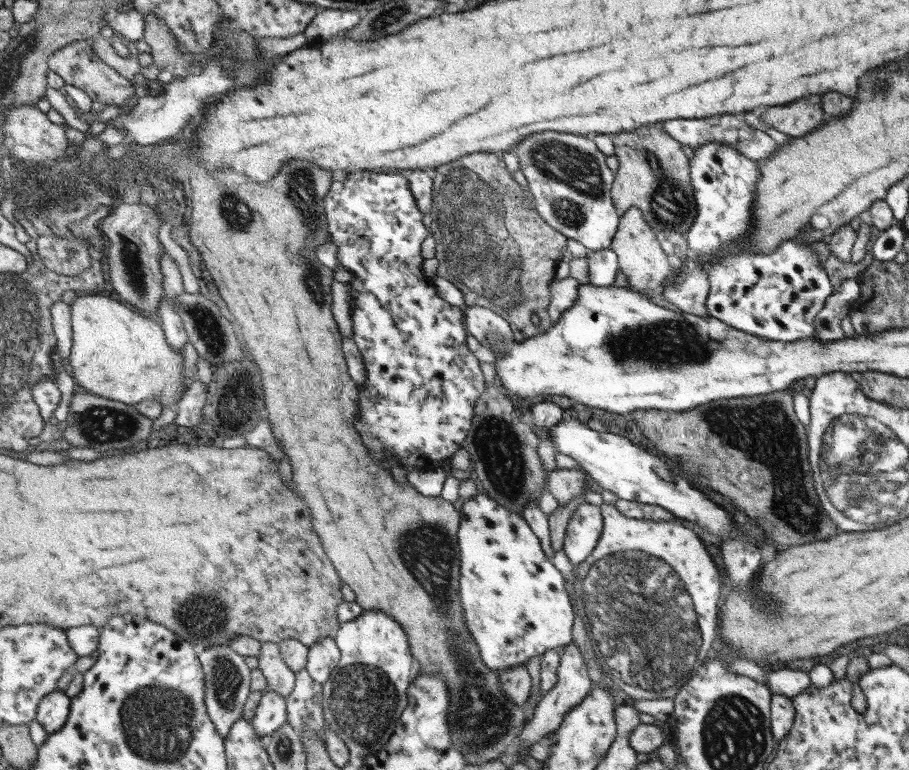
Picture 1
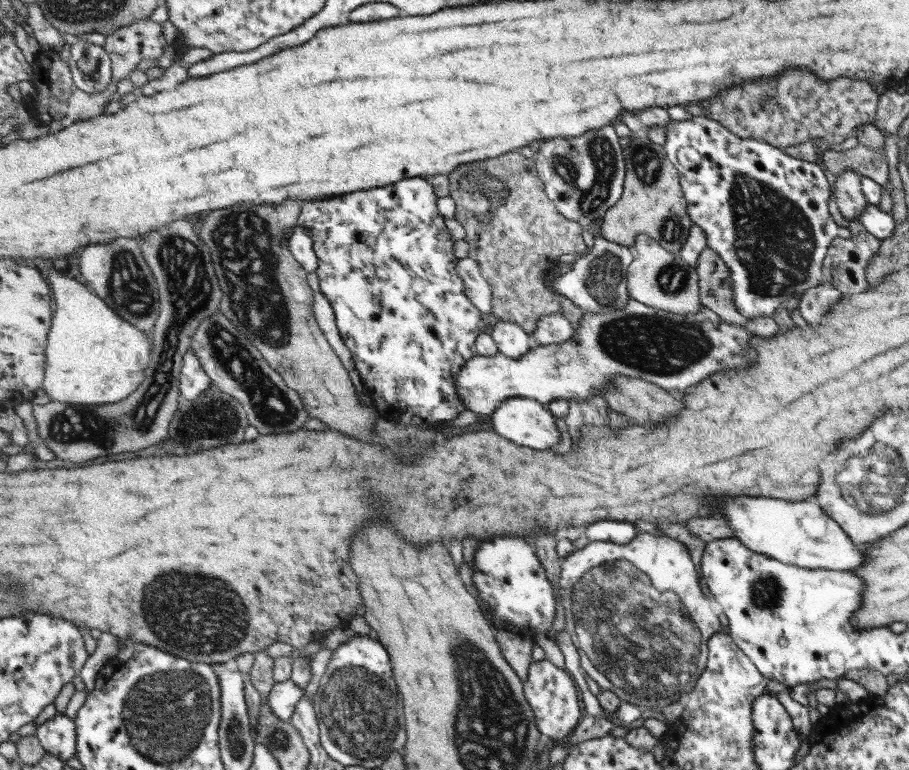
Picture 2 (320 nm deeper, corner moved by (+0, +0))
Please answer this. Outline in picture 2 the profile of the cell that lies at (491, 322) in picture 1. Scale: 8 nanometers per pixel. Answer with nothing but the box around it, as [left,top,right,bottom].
[491,320,533,358]

